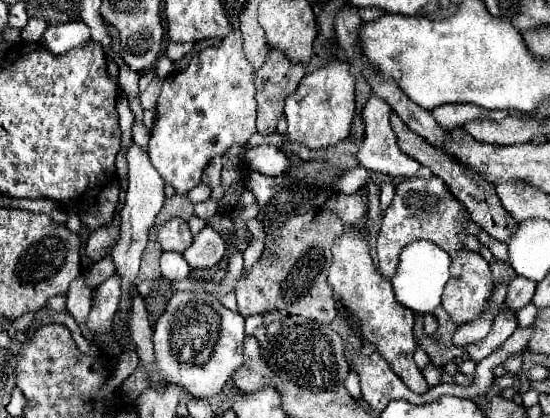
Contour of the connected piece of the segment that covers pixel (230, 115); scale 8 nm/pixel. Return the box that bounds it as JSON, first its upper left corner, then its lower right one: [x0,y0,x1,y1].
[148,30,256,194]

